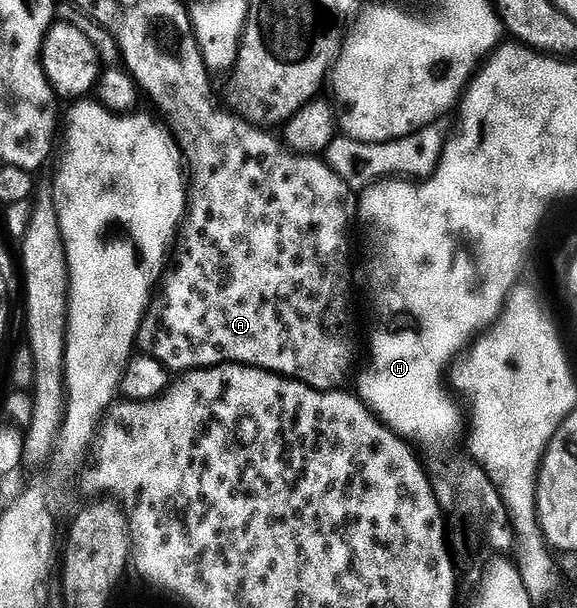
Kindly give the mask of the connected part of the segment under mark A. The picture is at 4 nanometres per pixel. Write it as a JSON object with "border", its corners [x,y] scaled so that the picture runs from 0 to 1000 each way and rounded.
{"border":[[[400,186],[399,214],[364,214],[364,220],[350,220],[350,227],[336,234],[336,240],[343,240],[343,266],[328,275],[343,273],[343,299],[350,299],[350,306],[343,306],[343,339],[326,339],[315,362],[308,398],[312,405],[305,408],[308,439],[293,446],[295,459],[293,451],[286,459],[281,531],[267,556],[265,587],[296,612],[331,612],[393,599],[442,602],[447,609],[466,609],[470,615],[508,622],[542,641],[584,643],[598,637],[593,633],[605,625],[614,609],[614,594],[620,589],[620,536],[614,531],[614,424],[607,419],[610,313],[565,263],[551,257],[513,253],[487,225],[473,227],[461,215],[466,212],[449,211],[419,191],[406,201],[412,191],[411,186]]]}

